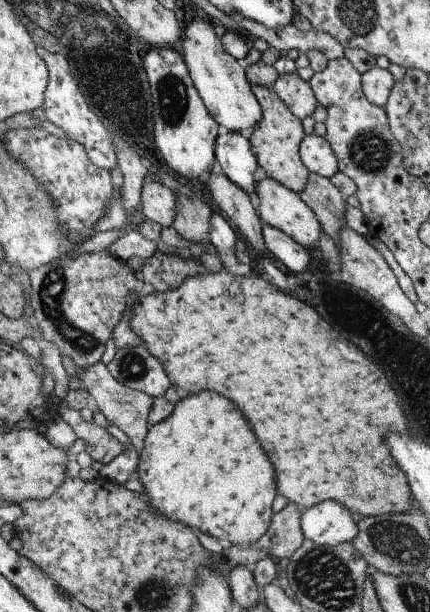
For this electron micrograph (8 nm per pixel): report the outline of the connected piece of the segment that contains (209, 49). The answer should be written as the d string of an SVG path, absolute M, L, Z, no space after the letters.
M205 20L189 22L182 39L183 61L211 118L221 129L231 132L248 134L255 130L263 118L263 112L246 78L245 65L223 50L214 27Z

